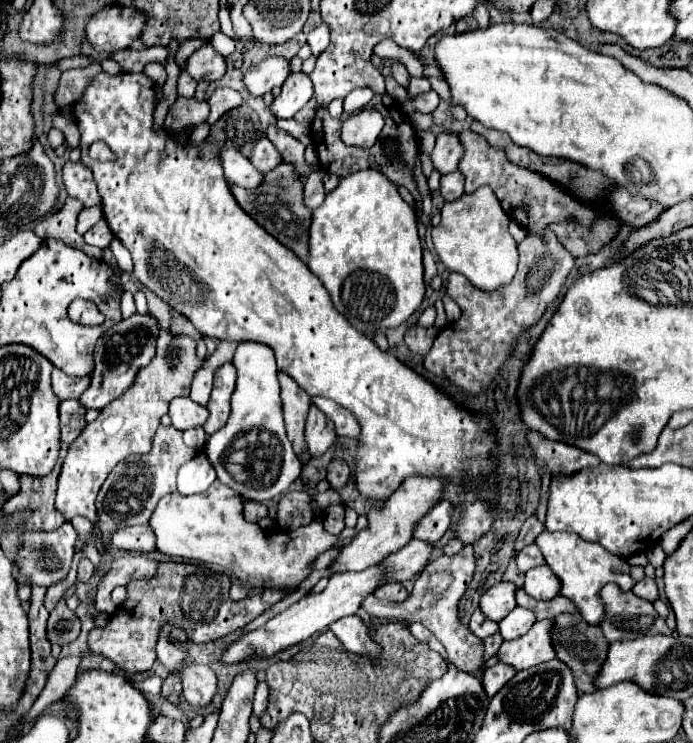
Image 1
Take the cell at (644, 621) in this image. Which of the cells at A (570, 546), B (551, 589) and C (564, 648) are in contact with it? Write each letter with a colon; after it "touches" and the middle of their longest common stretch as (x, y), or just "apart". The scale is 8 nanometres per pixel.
A: touches (602, 599)
B: apart
C: touches (604, 635)

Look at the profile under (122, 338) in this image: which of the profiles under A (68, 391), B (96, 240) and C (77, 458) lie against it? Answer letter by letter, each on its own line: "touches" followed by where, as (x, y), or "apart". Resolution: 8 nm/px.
A: touches (85, 388)
B: apart
C: touches (136, 371)

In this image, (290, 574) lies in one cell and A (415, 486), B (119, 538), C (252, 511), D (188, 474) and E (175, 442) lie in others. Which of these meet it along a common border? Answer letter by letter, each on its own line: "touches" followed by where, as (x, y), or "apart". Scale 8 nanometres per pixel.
A: touches (367, 526)
B: touches (154, 535)
C: touches (244, 517)
D: touches (195, 493)
E: touches (156, 505)

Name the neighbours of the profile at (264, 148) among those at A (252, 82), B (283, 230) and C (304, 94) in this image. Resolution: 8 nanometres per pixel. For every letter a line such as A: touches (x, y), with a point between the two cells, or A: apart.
A: apart
B: touches (272, 169)
C: apart

